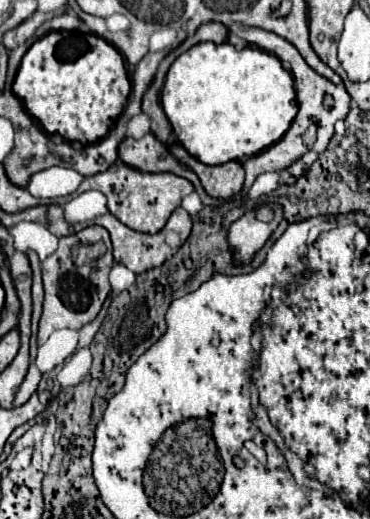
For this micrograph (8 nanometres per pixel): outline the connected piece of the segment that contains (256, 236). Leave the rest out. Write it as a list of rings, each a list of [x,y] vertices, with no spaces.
[[[283,207],[275,209],[275,217],[271,221],[257,219],[255,211],[247,211],[241,219],[237,219],[229,229],[229,245],[235,251],[237,263],[249,263],[253,255],[265,245],[269,235],[277,229],[283,219]]]

